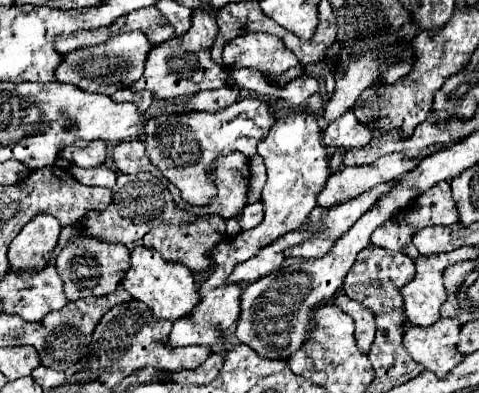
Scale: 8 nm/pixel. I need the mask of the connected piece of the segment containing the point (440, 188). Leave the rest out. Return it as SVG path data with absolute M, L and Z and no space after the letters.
M441 181L433 189L429 189L429 193L423 193L409 209L405 209L397 217L393 217L393 221L385 221L385 225L375 229L371 243L385 247L389 251L401 251L407 245L411 245L411 239L419 229L431 227L431 225L453 225L457 221L459 221L459 213L455 209L455 201L451 197L451 185L447 181Z

